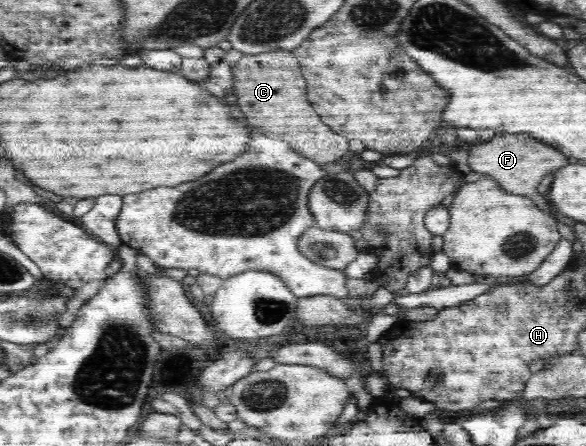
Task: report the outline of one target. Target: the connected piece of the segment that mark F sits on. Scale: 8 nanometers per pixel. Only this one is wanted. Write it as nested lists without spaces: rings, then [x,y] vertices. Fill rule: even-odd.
[[[523,133],[515,134],[496,134],[489,141],[478,141],[475,144],[471,144],[470,152],[468,153],[469,167],[475,173],[483,173],[485,177],[496,181],[499,187],[506,192],[510,192],[515,195],[524,195],[532,199],[536,205],[539,205],[539,209],[550,213],[550,209],[547,204],[548,199],[544,199],[546,196],[539,195],[537,189],[541,180],[549,171],[555,171],[563,165],[567,165],[568,156],[559,153],[557,149],[545,145],[545,143],[539,143],[535,139],[531,139],[530,135],[523,135]]]

